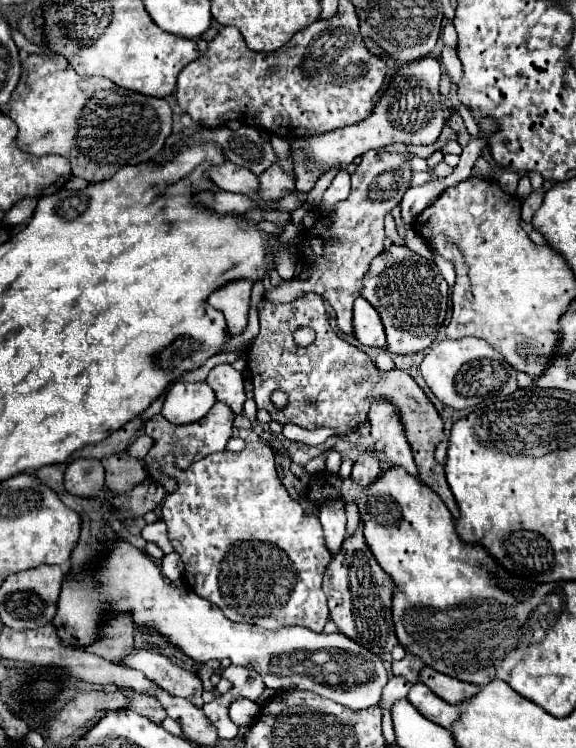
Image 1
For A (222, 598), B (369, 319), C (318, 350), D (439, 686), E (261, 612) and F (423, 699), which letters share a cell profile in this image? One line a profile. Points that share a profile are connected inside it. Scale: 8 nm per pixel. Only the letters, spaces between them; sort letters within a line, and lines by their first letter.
A E
B
C
D
F

